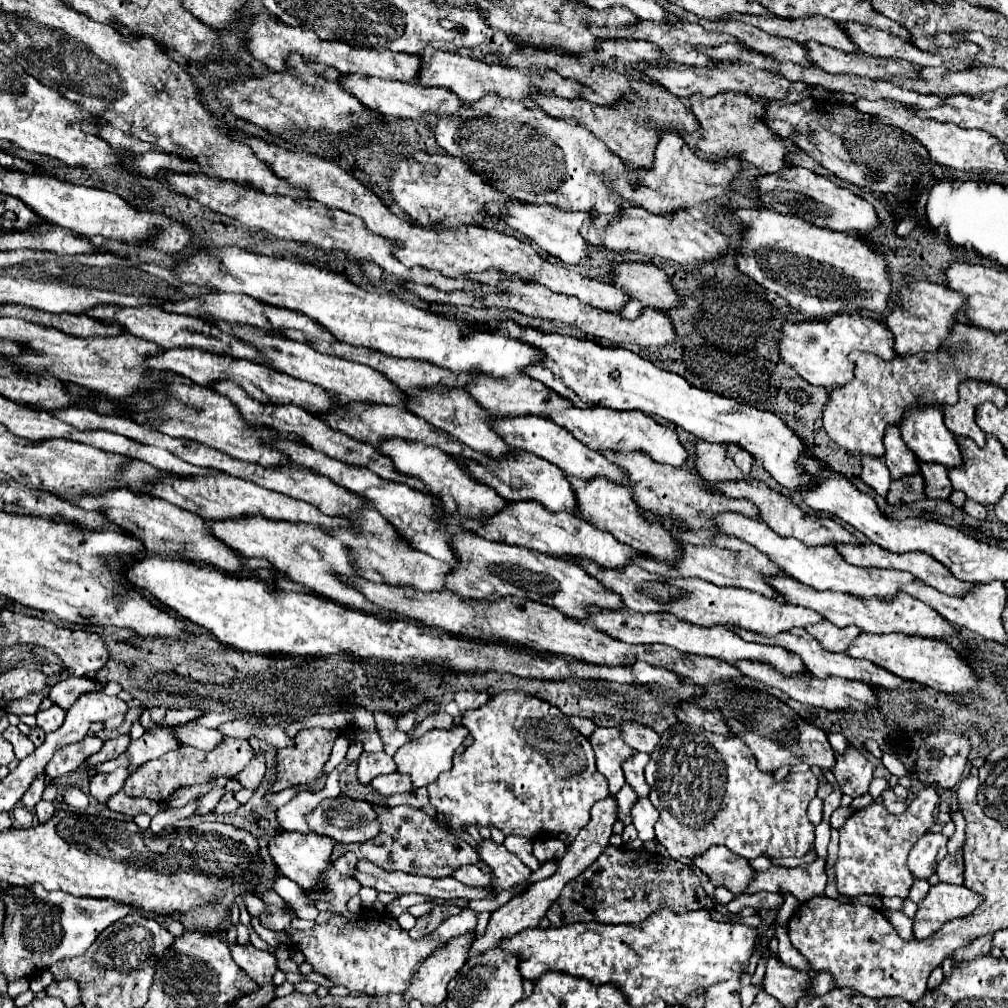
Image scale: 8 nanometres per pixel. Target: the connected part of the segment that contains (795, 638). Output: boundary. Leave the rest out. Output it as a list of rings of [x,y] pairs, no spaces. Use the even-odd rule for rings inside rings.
[[[732,627],[742,639],[746,641],[754,641],[754,643],[762,643],[762,645],[778,645],[778,647],[784,647],[786,651],[792,651],[796,653],[806,671],[812,673],[814,677],[818,679],[826,679],[826,677],[832,677],[832,675],[838,675],[838,677],[844,677],[844,679],[854,679],[854,681],[862,681],[862,683],[868,683],[868,685],[880,685],[880,687],[888,687],[888,689],[918,689],[916,683],[906,683],[904,679],[898,679],[896,675],[892,675],[890,671],[866,661],[866,659],[852,659],[848,657],[846,653],[832,653],[832,651],[826,651],[822,649],[822,645],[810,635],[806,633],[804,629],[798,629],[798,627],[792,627],[790,631],[782,631],[780,635],[760,635],[760,633],[754,633],[754,631],[748,631],[748,629],[742,629],[742,627]]]

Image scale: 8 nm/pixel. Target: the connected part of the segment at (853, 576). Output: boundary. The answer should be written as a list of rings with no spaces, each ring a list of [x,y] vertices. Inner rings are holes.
[[[732,511],[718,513],[718,515],[714,515],[714,523],[724,535],[732,535],[732,537],[738,537],[738,539],[754,545],[772,563],[776,563],[784,575],[788,575],[808,587],[814,587],[818,591],[842,591],[842,593],[852,593],[852,595],[862,595],[862,597],[878,595],[880,599],[886,599],[886,597],[890,599],[890,595],[894,595],[902,583],[914,581],[914,577],[910,573],[902,573],[898,569],[880,569],[880,567],[862,569],[862,567],[848,565],[830,545],[808,547],[798,539],[782,537],[782,535],[774,533],[770,527],[766,527],[766,523],[754,521],[742,513],[732,513]]]

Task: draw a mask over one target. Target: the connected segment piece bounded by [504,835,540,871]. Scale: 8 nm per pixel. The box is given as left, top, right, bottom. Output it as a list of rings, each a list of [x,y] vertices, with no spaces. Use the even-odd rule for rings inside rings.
[[[510,835],[504,839],[504,847],[514,853],[526,867],[530,867],[532,871],[536,871],[540,867],[538,859],[532,855],[532,847],[528,845],[526,837],[518,837],[518,835]]]

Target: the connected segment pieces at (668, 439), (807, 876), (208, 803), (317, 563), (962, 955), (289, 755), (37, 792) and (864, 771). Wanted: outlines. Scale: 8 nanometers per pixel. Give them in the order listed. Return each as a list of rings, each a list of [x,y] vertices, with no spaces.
[[[588,407],[588,409],[566,409],[566,411],[550,411],[546,419],[570,431],[580,443],[590,449],[610,449],[610,451],[644,451],[658,463],[668,463],[672,467],[686,465],[686,451],[680,445],[674,429],[656,423],[652,417],[642,411],[616,411],[606,407]]]
[[[822,859],[800,865],[796,869],[770,867],[768,871],[754,871],[752,881],[744,889],[746,895],[768,891],[768,893],[790,893],[800,903],[812,897],[822,897],[826,889],[826,871]]]
[[[214,787],[210,793],[206,793],[204,797],[200,797],[200,807],[198,807],[198,811],[196,813],[210,813],[210,811],[214,811],[214,807],[218,805],[218,801],[222,799],[222,795],[224,795],[224,787]]]
[[[244,515],[242,519],[220,519],[220,521],[206,519],[206,527],[210,529],[210,533],[216,539],[226,543],[234,551],[240,551],[246,557],[268,559],[280,573],[288,575],[290,579],[294,579],[302,585],[308,585],[314,593],[318,593],[322,597],[328,597],[336,603],[364,609],[364,611],[388,613],[388,611],[382,611],[380,607],[370,607],[370,603],[366,603],[366,599],[362,599],[362,595],[358,595],[358,591],[354,591],[352,587],[346,587],[336,577],[336,573],[356,575],[356,571],[350,563],[350,553],[346,551],[346,547],[342,543],[338,543],[338,539],[326,535],[318,527],[310,527],[308,523],[286,523],[286,521],[278,523],[278,521],[266,519],[262,515]]]
[[[982,935],[982,937],[974,939],[972,943],[968,943],[966,947],[960,947],[956,951],[954,959],[962,961],[962,959],[976,959],[980,955],[988,955],[990,947],[992,947],[992,935]]]
[[[304,729],[294,737],[294,747],[290,749],[280,749],[276,753],[276,779],[268,785],[270,793],[280,793],[288,787],[310,787],[310,793],[316,793],[324,787],[324,765],[330,757],[332,745],[338,737],[342,737],[344,733],[338,729]]]
[[[38,775],[38,777],[30,783],[30,789],[26,791],[26,795],[22,797],[22,805],[32,811],[34,805],[42,799],[42,791],[44,791],[44,775]]]
[[[848,743],[846,753],[836,753],[836,765],[832,767],[832,773],[842,793],[860,797],[868,791],[872,781],[872,763],[860,751],[856,751],[854,745]]]

